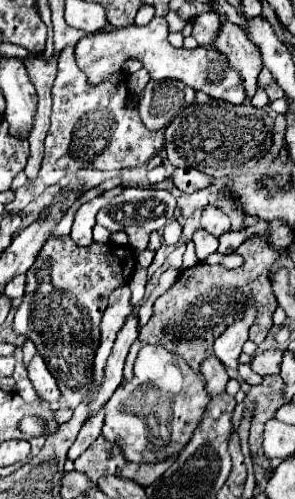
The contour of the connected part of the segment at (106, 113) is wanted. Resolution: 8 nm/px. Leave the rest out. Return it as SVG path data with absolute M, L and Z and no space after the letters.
M64 47L58 57L58 73L52 85L52 125L44 145L46 149L44 149L44 161L40 167L40 179L46 185L54 185L64 175L74 173L78 169L112 171L112 169L146 165L158 151L164 149L164 129L156 129L156 131L146 129L138 109L128 107L128 87L126 87L124 73L114 73L106 77L104 83L92 85L74 61L74 47Z

